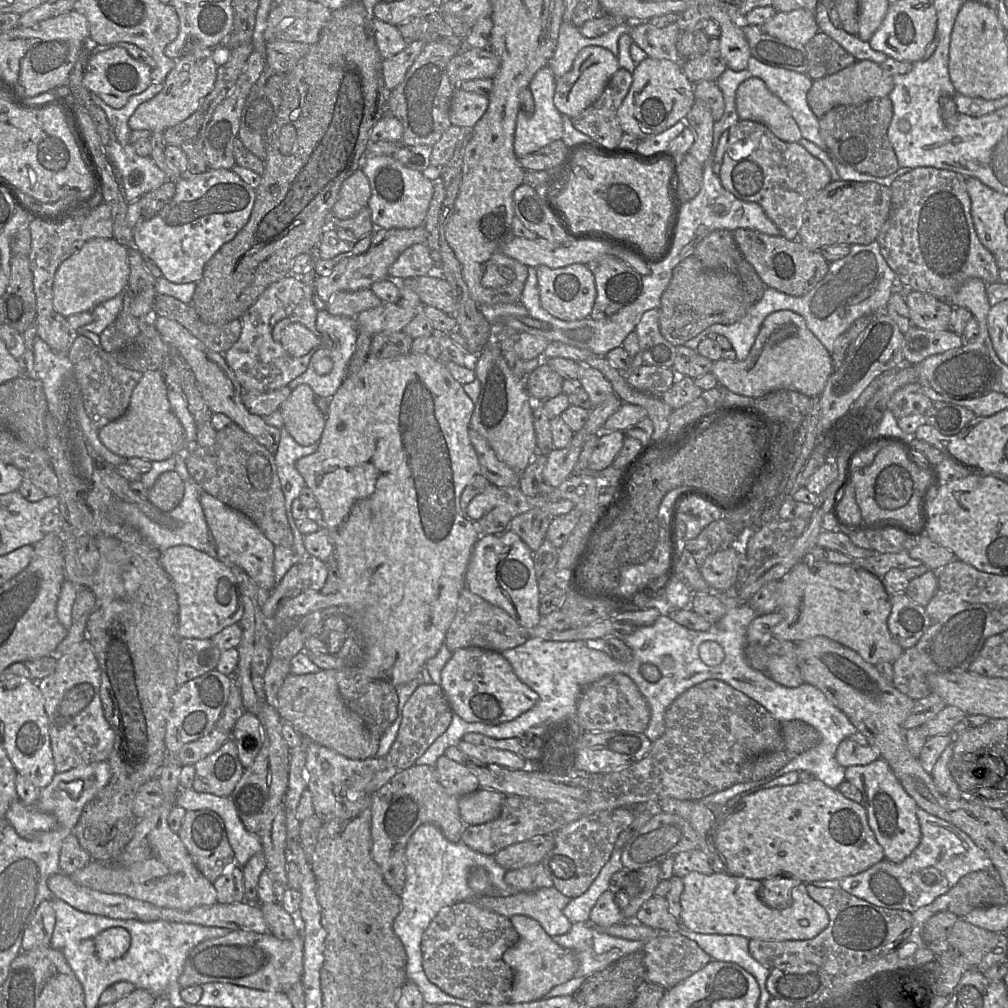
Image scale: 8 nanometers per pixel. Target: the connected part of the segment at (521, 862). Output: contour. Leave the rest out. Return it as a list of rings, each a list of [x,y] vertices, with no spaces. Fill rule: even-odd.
[[[542,835],[510,845],[493,855],[505,870],[511,871],[538,864],[554,847],[553,835]]]

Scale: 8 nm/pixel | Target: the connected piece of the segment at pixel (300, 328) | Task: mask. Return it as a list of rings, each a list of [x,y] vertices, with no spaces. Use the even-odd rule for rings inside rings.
[[[289,319],[279,321],[272,330],[272,336],[293,357],[304,356],[313,348],[320,346],[319,337],[303,324]]]

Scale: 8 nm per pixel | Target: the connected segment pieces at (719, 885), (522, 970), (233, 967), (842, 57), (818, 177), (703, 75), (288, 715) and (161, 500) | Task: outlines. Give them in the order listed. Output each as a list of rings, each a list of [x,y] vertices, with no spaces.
[[[690,872],[682,878],[683,892],[680,897],[682,927],[700,934],[740,935],[747,939],[769,941],[808,940],[820,934],[829,924],[826,910],[814,901],[806,890],[806,884],[794,885],[790,894],[783,890],[783,882],[779,879],[779,894],[772,887],[771,894],[763,887],[763,880],[753,880],[732,875],[728,872],[714,872],[711,875]]]
[[[513,915],[509,919],[519,934],[519,941],[503,954],[503,961],[511,967],[514,974],[511,1003],[540,1000],[552,988],[574,978],[578,959],[573,951],[554,942],[534,919],[524,915]]]
[[[231,930],[225,936],[197,944],[186,959],[178,983],[181,988],[187,988],[211,982],[222,982],[257,990],[286,993],[293,984],[301,981],[302,975],[302,935],[290,940],[282,940],[270,932]]]
[[[818,31],[818,33],[816,33],[813,38],[804,46],[809,60],[806,74],[812,80],[835,74],[858,61],[852,54],[847,52],[835,40],[821,31]]]
[[[739,120],[728,132],[727,148],[718,173],[721,184],[738,199],[758,203],[778,226],[780,235],[797,240],[806,204],[832,181],[829,170],[799,142],[782,141],[763,123]]]
[[[710,37],[708,50],[698,58],[683,60],[681,68],[692,83],[716,81],[728,68],[720,53],[719,38]]]
[[[321,669],[317,673],[290,673],[277,695],[277,707],[282,719],[303,737],[353,760],[375,757],[379,736],[373,735],[363,720],[344,703],[336,679],[336,671]]]
[[[175,471],[163,472],[149,490],[148,500],[162,512],[175,509],[183,499],[185,483]]]

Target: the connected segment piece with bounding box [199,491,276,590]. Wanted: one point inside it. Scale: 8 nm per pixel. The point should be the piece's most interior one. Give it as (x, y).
(236, 537)

